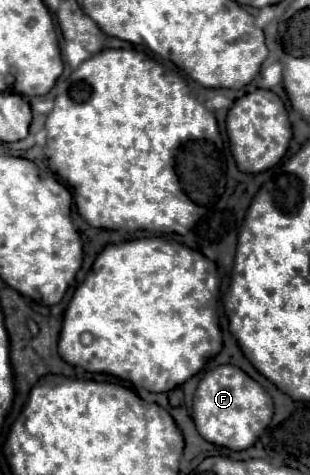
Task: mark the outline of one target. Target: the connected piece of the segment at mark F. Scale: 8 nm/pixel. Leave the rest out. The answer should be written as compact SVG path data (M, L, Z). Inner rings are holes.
M216 366L204 374L196 388L192 416L204 440L230 450L246 450L266 430L268 422L272 420L272 410L274 406L270 394L246 372L242 372L238 366Z

